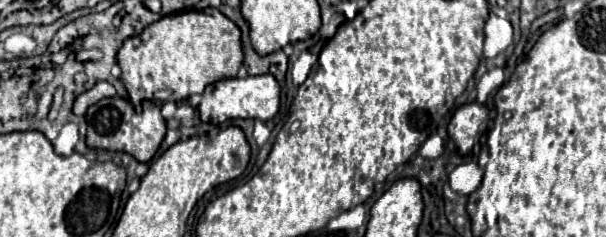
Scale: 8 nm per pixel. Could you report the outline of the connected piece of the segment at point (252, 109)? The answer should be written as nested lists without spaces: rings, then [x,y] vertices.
[[[254,75],[244,79],[222,79],[214,85],[208,85],[202,93],[202,101],[198,105],[200,119],[204,123],[220,125],[230,119],[262,119],[270,121],[280,107],[280,85],[272,75]]]

